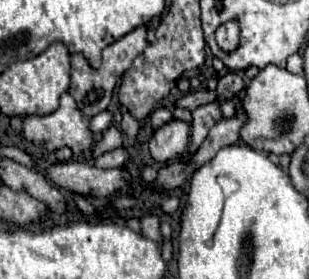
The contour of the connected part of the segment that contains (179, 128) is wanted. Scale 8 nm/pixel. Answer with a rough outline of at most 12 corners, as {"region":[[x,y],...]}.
{"region":[[167,122],[149,142],[153,160],[165,164],[187,152],[191,126]]}

